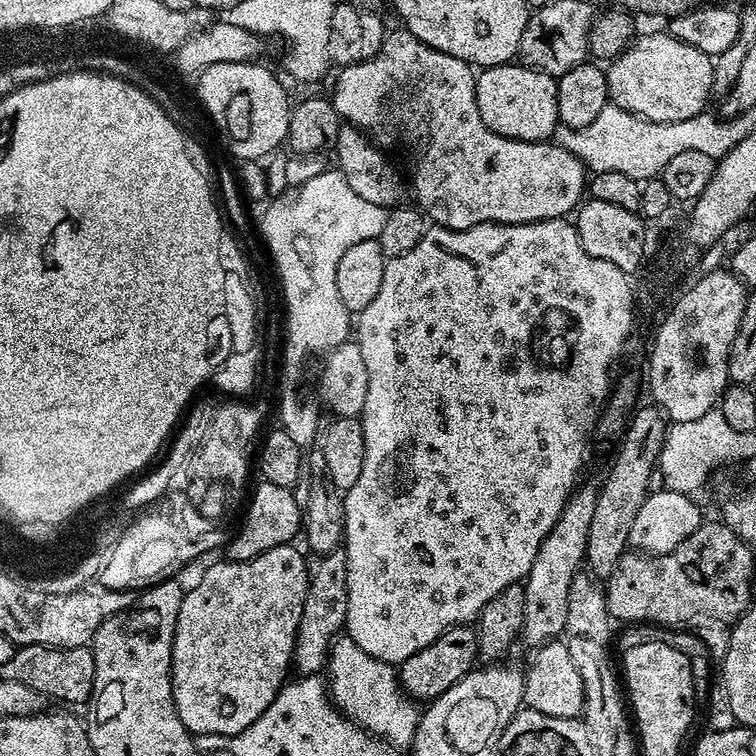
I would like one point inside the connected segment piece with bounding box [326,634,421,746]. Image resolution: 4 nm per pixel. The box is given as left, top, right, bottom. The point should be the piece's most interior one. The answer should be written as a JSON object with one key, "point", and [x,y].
{"point":[368,691]}

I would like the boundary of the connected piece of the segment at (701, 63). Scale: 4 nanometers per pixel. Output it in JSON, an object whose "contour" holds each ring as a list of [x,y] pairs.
{"contour":[[[667,31],[637,35],[622,55],[607,65],[611,103],[650,122],[682,122],[705,111],[712,96],[713,57],[686,46]]]}

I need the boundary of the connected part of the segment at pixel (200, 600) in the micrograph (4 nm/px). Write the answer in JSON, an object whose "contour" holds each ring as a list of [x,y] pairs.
{"contour":[[[283,544],[253,560],[212,564],[200,581],[185,591],[172,639],[171,677],[174,706],[189,732],[229,737],[246,730],[274,702],[289,679],[310,575],[309,561],[304,561],[305,553],[301,552],[292,544]]]}

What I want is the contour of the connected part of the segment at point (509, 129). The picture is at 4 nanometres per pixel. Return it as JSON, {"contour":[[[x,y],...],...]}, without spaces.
{"contour":[[[519,62],[485,68],[476,77],[478,114],[490,131],[515,140],[547,141],[560,124],[557,77],[525,68]]]}

